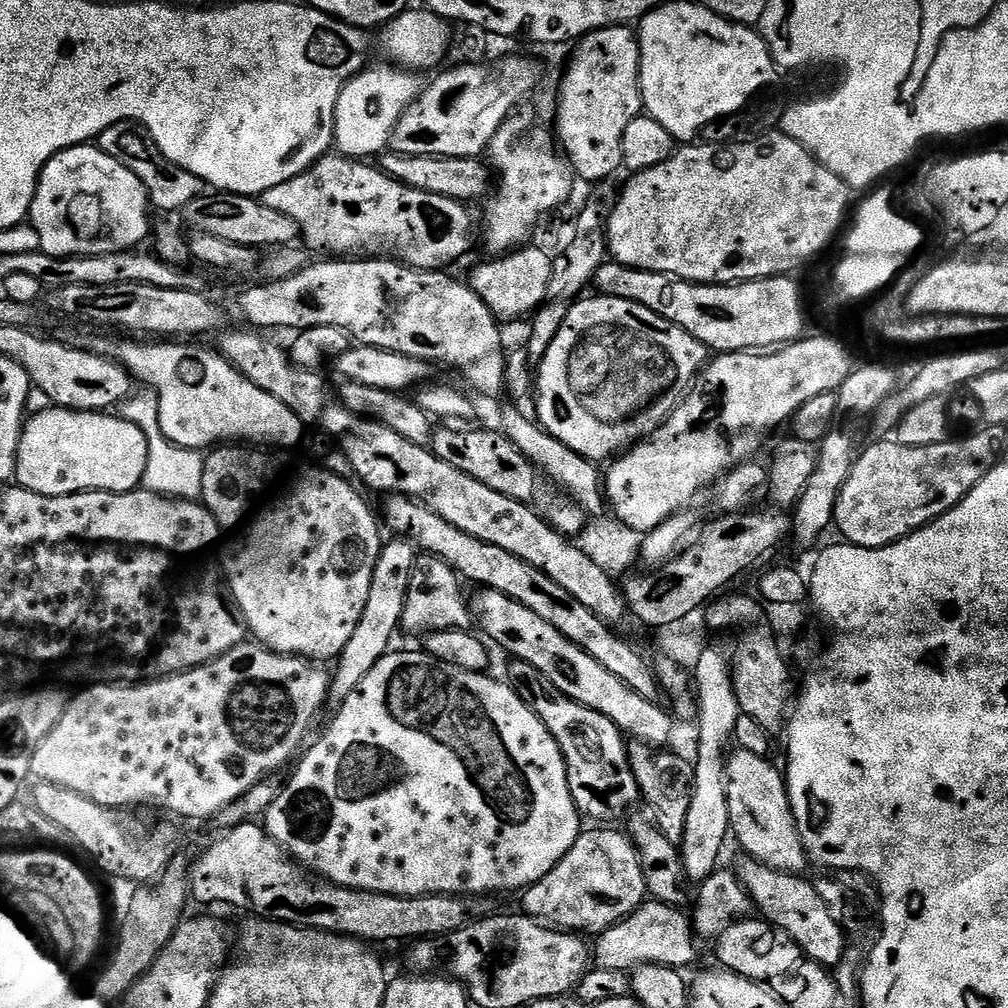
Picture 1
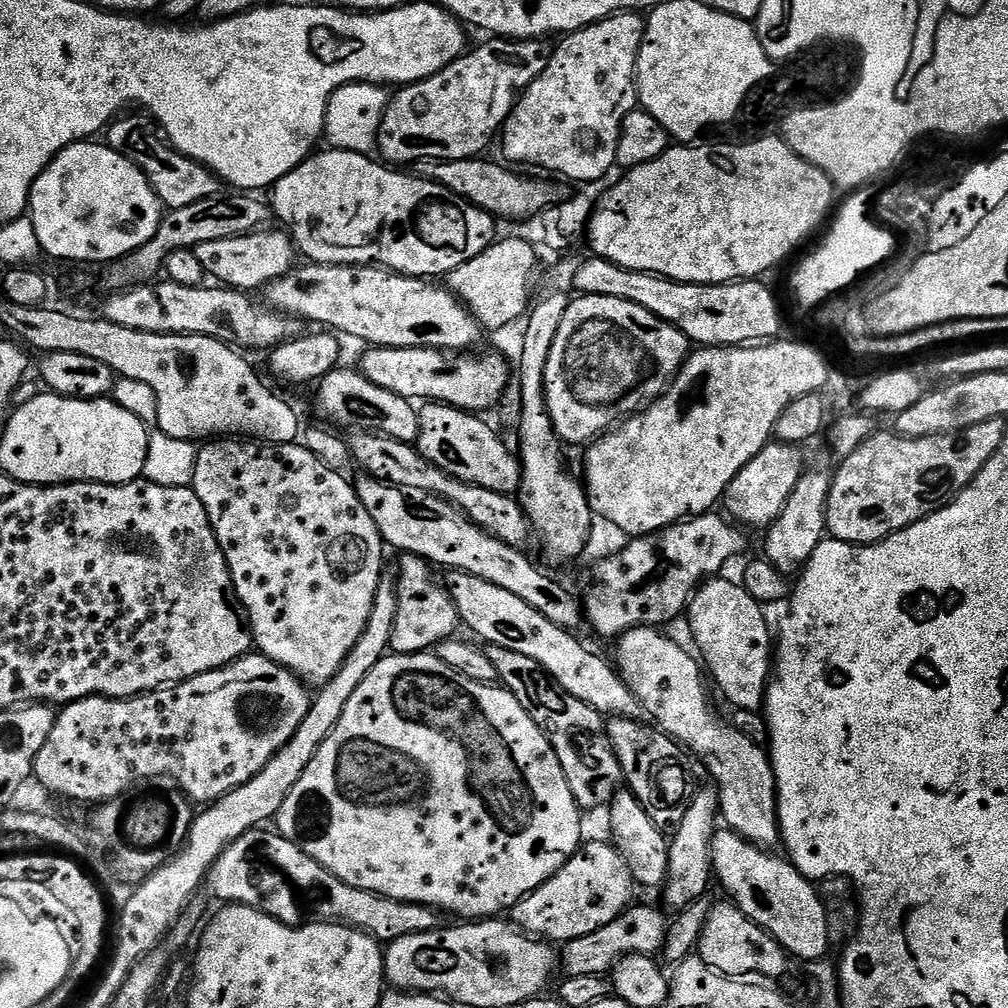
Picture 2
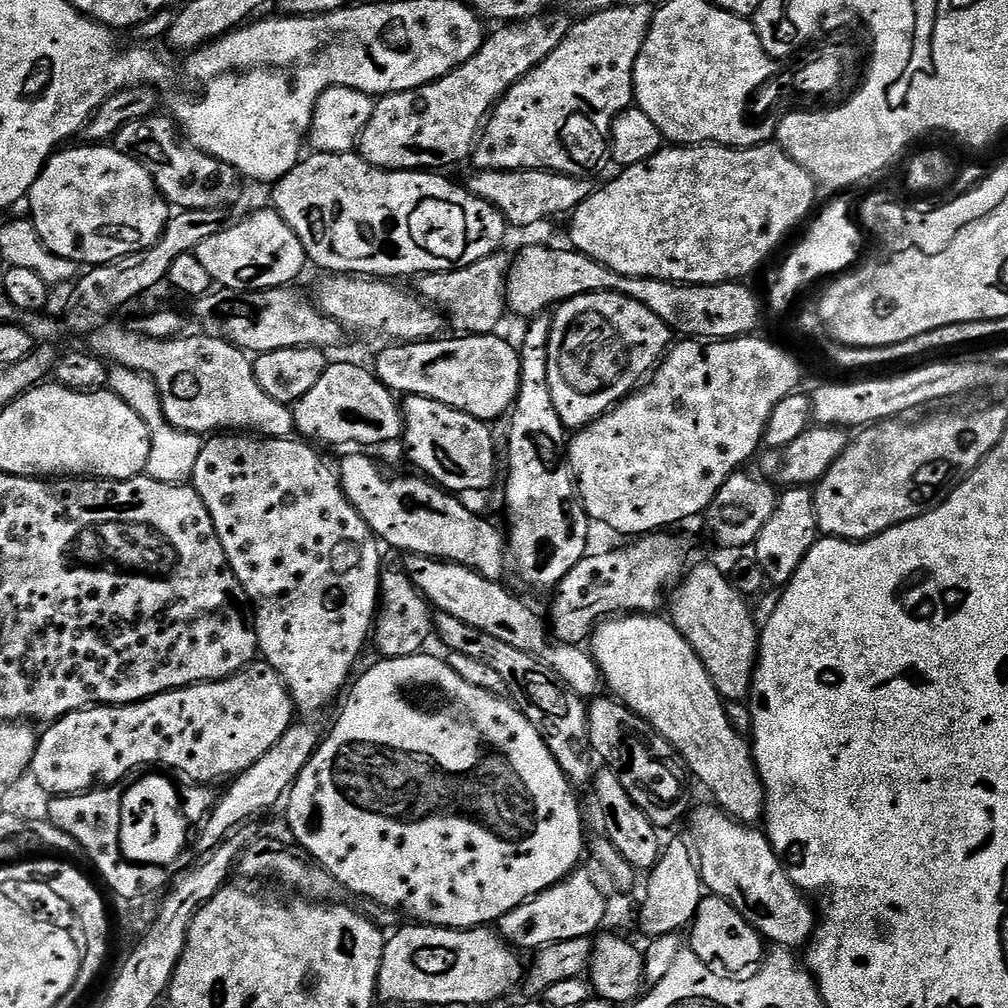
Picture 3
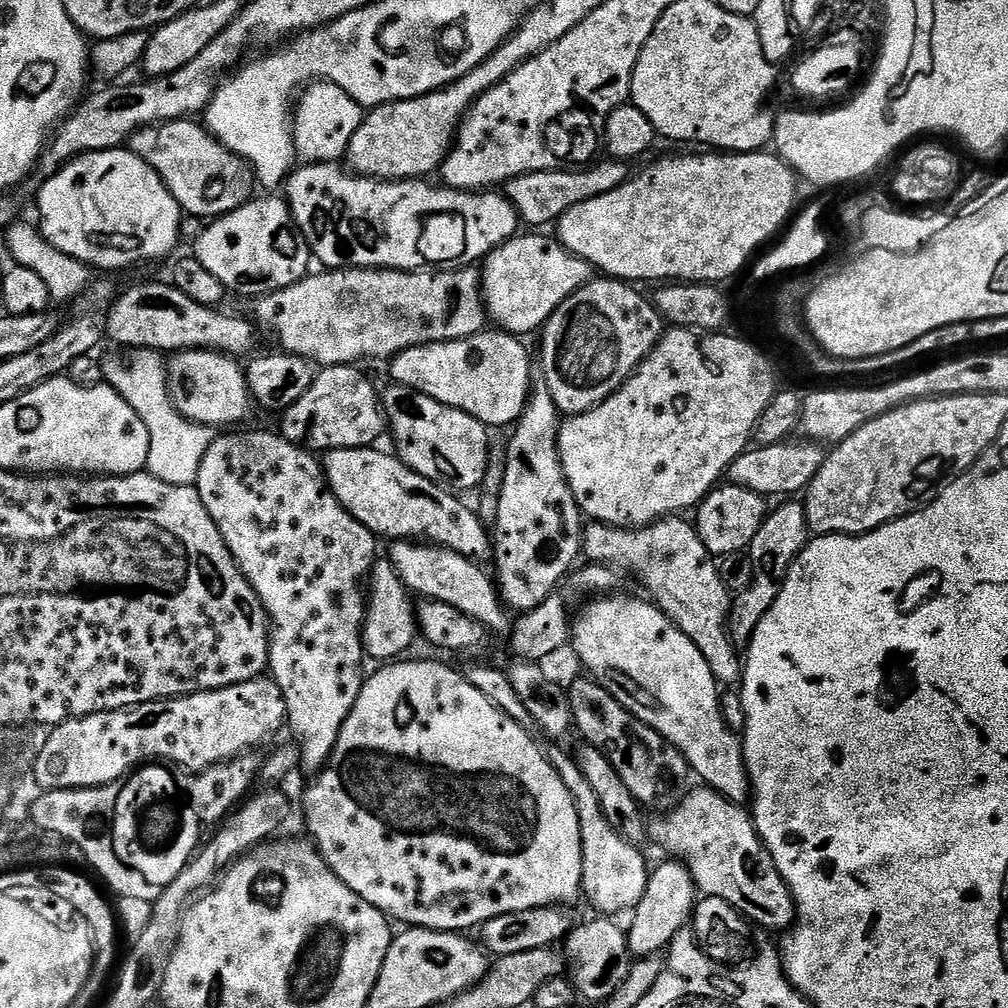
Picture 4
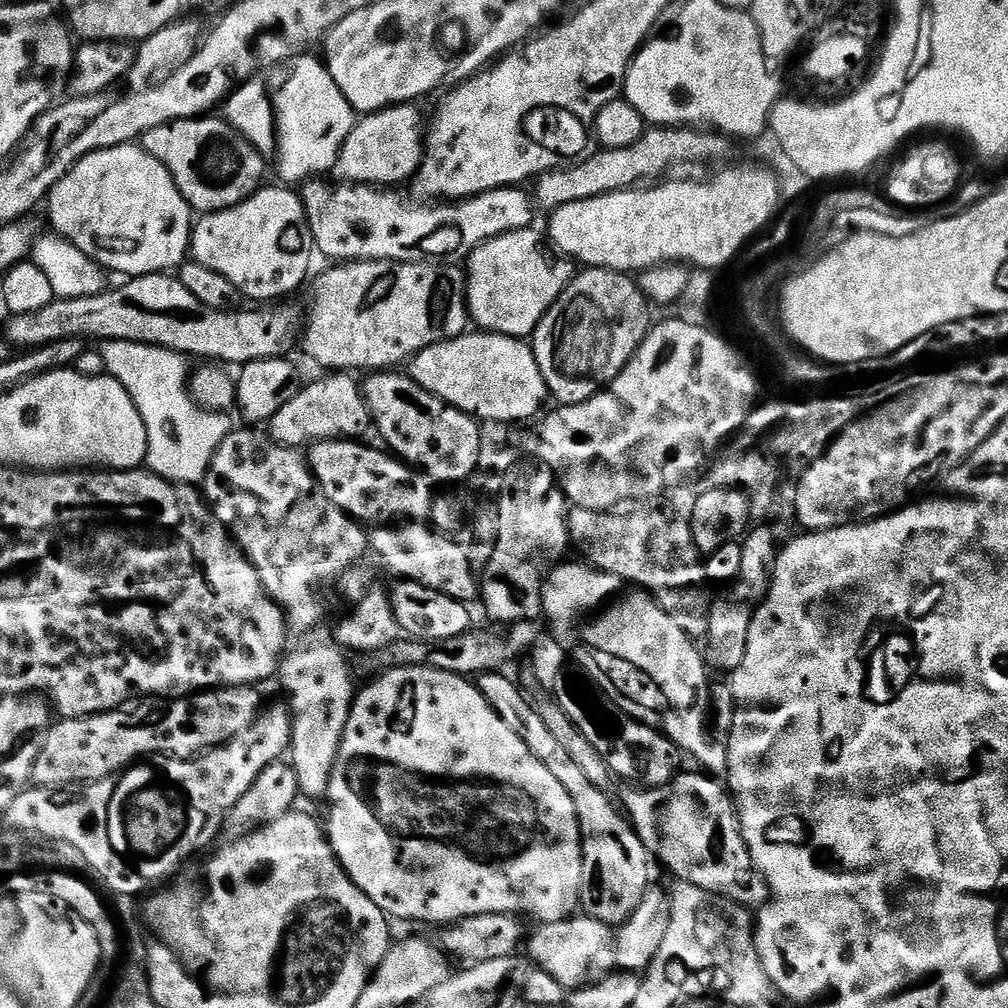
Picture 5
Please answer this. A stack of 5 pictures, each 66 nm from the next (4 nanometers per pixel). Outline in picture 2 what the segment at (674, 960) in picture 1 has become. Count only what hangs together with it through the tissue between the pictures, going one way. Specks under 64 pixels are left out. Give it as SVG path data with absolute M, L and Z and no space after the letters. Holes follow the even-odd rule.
M633 903L614 922L594 930L594 934L586 934L577 940L569 940L563 945L562 972L564 976L578 974L594 974L604 976L611 973L612 967L624 956L652 956L663 949L670 931L669 921L656 908L648 904Z

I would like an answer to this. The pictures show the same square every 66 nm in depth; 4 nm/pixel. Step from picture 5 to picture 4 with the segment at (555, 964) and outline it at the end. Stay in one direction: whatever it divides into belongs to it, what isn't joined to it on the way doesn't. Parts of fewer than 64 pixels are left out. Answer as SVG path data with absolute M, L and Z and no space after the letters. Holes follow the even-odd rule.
M596 918L600 920L592 920L589 924L577 923L572 931L566 936L566 945L568 944L568 956L566 952L566 960L572 966L570 979L579 995L584 996L588 1000L600 1000L607 1002L611 996L618 990L618 986L622 986L622 982L630 971L630 953L628 950L628 939L623 927L619 928L616 924L611 924L611 919Z

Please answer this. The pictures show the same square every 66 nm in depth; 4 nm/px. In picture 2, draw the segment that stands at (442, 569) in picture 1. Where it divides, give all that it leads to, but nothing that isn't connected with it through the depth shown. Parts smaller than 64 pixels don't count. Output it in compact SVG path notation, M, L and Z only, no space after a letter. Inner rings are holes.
M401 555L400 568L396 577L396 593L398 594L398 614L394 618L392 631L393 653L410 656L413 652L426 652L435 649L442 640L453 639L457 635L456 628L461 627L460 615L452 601L451 591L440 585L435 576L433 565L421 556Z

